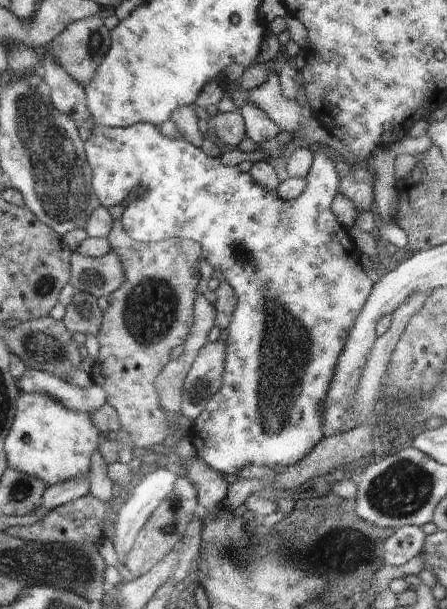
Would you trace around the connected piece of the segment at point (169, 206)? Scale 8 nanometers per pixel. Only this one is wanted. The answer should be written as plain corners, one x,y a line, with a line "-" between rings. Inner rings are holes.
136,123
132,127
112,128
100,124
94,128
88,141
85,143
87,148
87,157
95,172
95,191
99,196
100,202
106,208
114,208
121,204
126,205
124,213
124,229
128,235
136,242
160,242
171,238
188,239
201,246
201,257
203,257
214,270
222,272
225,281
234,291
237,305
233,312
233,319
228,325
228,340
226,341
226,361
222,379
222,388
206,403
206,409
200,413
200,416
193,421
193,429
196,435
192,437
191,443
197,452
199,459
202,459
210,468
214,468
224,477
229,478
250,466
265,466
270,470
281,470
298,464
303,458
307,458
318,444
322,441
322,413
324,413
324,401
326,393
330,388
332,377
338,362
338,357
344,348
346,337
350,327
354,325
356,317
364,311
365,304
368,303
369,296
372,295
374,283
366,277
362,271
362,265
358,259
361,253
358,253
356,245
348,237
348,231
338,223
338,219
332,213
332,201
338,195
339,175
335,171
335,164
331,156
327,153
326,146
316,145
313,147
313,163
309,170
308,186
306,190
295,199
283,199
277,189
272,192
265,191
249,173
244,173
237,166
224,167
221,159
208,157
202,149
196,149
194,145
186,143
184,139
178,139
175,136
162,135
158,127
150,123

